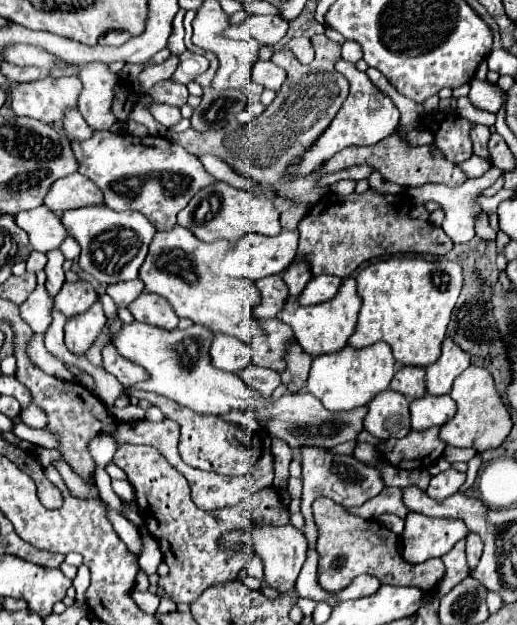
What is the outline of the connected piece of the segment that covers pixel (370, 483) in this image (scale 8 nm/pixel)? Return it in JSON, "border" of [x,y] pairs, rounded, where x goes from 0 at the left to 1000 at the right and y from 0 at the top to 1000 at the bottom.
{"border":[[[582,718],[586,728],[586,795],[582,795],[582,821],[590,824],[588,854],[596,866],[596,875],[611,875],[615,859],[613,843],[607,832],[602,832],[602,805],[617,795],[636,795],[648,805],[663,811],[696,811],[733,792],[741,786],[741,766],[733,754],[714,750],[710,744],[694,741],[683,728],[640,728],[629,718]]]}

